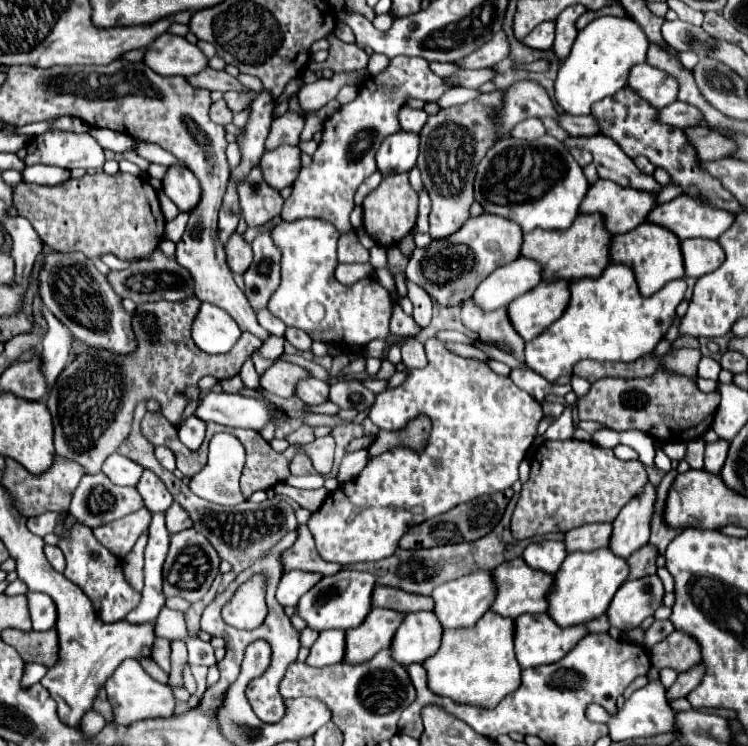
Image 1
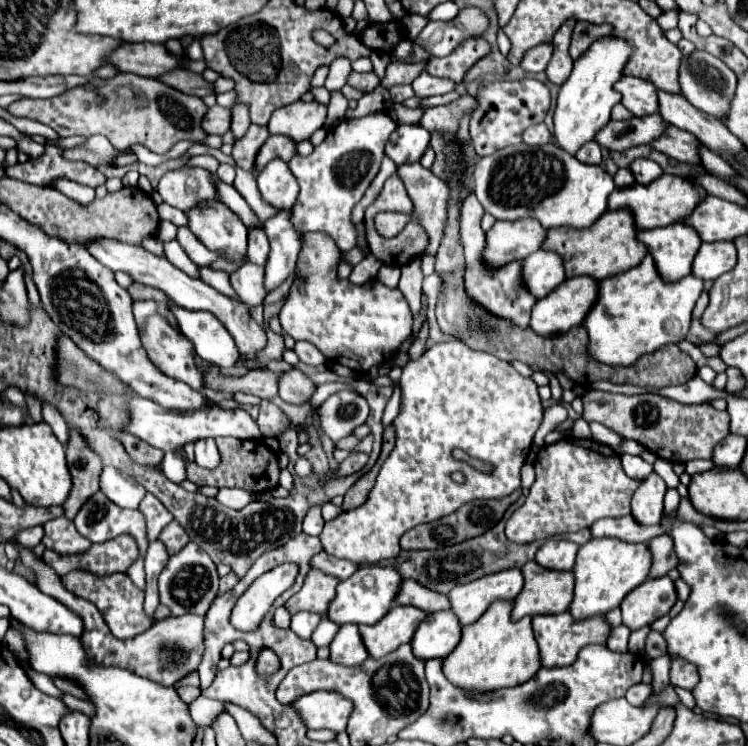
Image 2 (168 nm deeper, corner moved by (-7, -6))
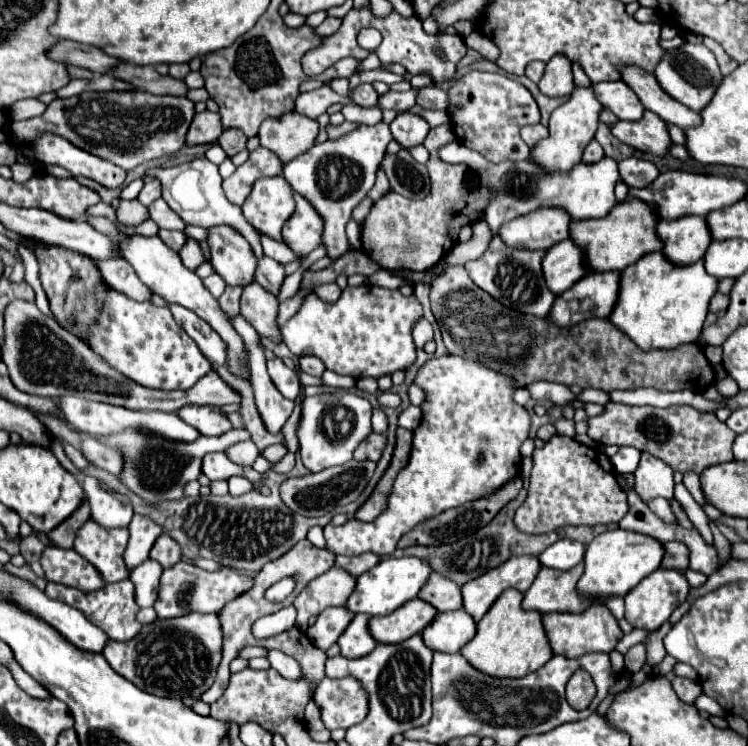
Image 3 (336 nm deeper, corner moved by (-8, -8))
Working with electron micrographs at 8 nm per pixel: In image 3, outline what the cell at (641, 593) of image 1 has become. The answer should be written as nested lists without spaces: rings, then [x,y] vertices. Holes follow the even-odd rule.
[[[655,570],[651,576],[647,576],[647,580],[643,580],[643,584],[637,584],[635,590],[631,590],[625,596],[625,620],[633,626],[633,628],[647,628],[647,630],[657,630],[663,622],[669,620],[671,612],[685,602],[689,594],[689,584],[683,578],[683,572],[675,572],[675,570]]]

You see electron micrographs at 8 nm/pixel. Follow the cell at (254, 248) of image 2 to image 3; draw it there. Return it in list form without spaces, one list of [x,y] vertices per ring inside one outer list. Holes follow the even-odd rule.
[[[261,256],[261,258],[259,258],[257,270],[255,270],[255,280],[257,280],[259,284],[263,284],[263,288],[267,288],[269,292],[273,292],[273,294],[277,296],[283,278],[285,278],[283,266],[281,266],[277,260],[273,260],[273,258],[269,258],[269,256]]]

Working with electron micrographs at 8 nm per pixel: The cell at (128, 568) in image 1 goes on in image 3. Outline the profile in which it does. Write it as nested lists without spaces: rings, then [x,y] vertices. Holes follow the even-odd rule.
[[[89,518],[83,528],[79,528],[73,550],[87,558],[107,582],[121,582],[131,574],[123,560],[127,540],[129,528],[103,528]]]

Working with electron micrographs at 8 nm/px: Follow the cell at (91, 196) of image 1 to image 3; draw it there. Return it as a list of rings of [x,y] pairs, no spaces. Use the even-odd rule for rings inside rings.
[[[121,200],[117,208],[117,222],[121,226],[137,226],[147,218],[147,208],[139,200]]]

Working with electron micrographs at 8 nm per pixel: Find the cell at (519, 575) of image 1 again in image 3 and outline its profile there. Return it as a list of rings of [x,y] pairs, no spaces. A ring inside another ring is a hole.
[[[575,566],[567,572],[541,568],[531,588],[525,592],[523,608],[537,610],[541,614],[547,612],[583,612],[587,602],[579,598],[575,592],[575,584],[581,578],[583,566]]]

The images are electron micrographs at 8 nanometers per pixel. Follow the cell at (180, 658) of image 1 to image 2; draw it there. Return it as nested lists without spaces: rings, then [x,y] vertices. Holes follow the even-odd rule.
[[[204,696],[196,698],[192,704],[190,704],[190,714],[192,714],[192,720],[200,726],[200,728],[206,728],[206,726],[212,726],[214,724],[214,718],[218,714],[226,712],[224,704],[218,702],[218,700],[208,700]]]

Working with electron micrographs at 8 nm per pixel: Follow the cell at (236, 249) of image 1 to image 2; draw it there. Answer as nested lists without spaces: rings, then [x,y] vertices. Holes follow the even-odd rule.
[[[242,264],[234,274],[230,274],[230,284],[236,290],[240,302],[246,306],[262,306],[266,298],[264,288],[264,268],[256,264]]]

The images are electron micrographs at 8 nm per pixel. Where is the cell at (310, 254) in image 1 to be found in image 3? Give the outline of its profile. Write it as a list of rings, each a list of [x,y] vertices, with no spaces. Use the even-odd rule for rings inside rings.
[[[367,284],[352,287],[347,286],[337,302],[325,302],[315,292],[311,292],[297,314],[289,318],[289,322],[281,328],[283,342],[295,356],[313,354],[325,362],[325,366],[337,374],[349,374],[353,378],[361,376],[385,376],[395,370],[405,370],[415,362],[415,344],[411,338],[411,328],[415,320],[423,314],[421,304],[415,296],[401,296],[397,290],[387,290],[381,286],[367,288]]]

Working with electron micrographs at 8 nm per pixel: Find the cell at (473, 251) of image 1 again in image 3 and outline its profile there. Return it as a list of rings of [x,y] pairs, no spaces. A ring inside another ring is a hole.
[[[539,208],[527,216],[515,218],[499,228],[499,238],[511,248],[523,250],[547,250],[559,240],[567,238],[567,216],[555,212],[555,208]]]

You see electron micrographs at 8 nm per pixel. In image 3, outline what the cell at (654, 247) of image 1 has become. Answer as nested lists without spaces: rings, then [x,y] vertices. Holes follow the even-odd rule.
[[[683,216],[679,220],[667,220],[657,224],[657,236],[663,242],[663,254],[665,258],[675,266],[689,266],[703,258],[707,246],[711,244],[711,234],[707,232],[707,224],[703,224],[705,218],[699,216]]]

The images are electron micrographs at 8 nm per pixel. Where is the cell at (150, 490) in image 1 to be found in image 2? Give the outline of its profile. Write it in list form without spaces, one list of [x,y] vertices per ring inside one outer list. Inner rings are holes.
[[[146,494],[146,498],[140,502],[138,510],[144,514],[146,518],[146,534],[148,534],[148,542],[154,542],[160,534],[160,530],[172,522],[172,514],[162,506],[162,502],[158,502],[158,498],[154,498],[152,494]]]

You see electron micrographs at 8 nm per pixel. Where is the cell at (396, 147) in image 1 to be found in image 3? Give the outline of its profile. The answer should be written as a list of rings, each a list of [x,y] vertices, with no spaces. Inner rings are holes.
[[[401,112],[393,122],[391,122],[391,132],[395,142],[401,144],[401,148],[409,150],[419,144],[423,144],[425,136],[429,134],[429,124],[415,114]]]

